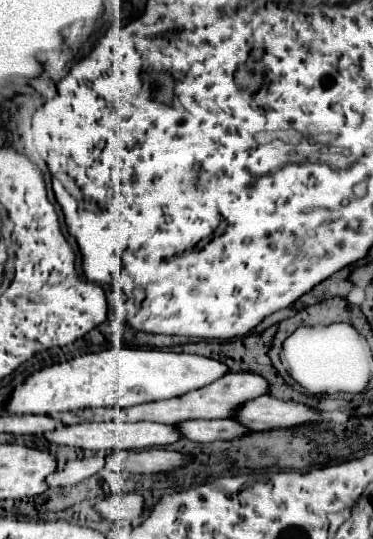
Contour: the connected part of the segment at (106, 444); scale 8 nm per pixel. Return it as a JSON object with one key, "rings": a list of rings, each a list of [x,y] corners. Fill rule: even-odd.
{"rings":[[[141,421],[141,423],[79,423],[79,425],[65,425],[53,431],[47,431],[41,435],[47,443],[55,445],[69,445],[69,447],[79,447],[79,449],[93,449],[93,451],[109,451],[109,449],[147,449],[147,447],[163,447],[169,443],[179,441],[179,433],[175,433],[173,425],[161,425],[161,423],[151,423],[151,421]]]}

